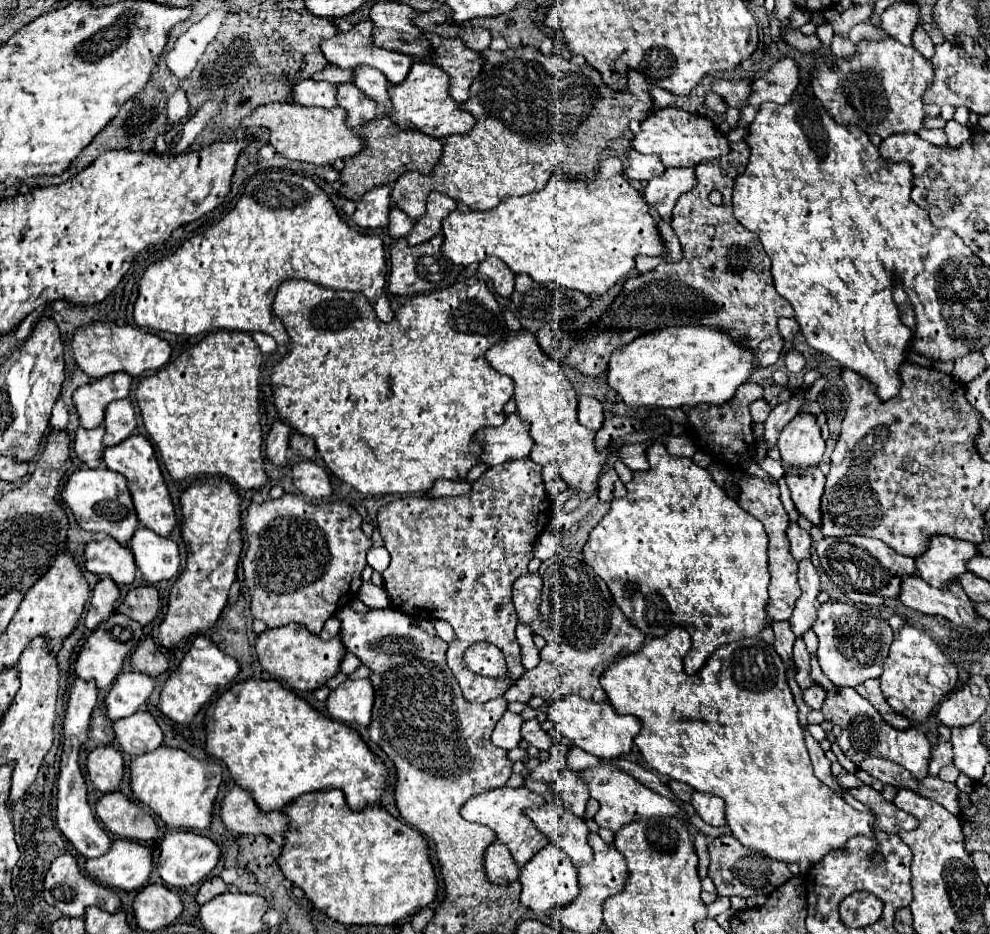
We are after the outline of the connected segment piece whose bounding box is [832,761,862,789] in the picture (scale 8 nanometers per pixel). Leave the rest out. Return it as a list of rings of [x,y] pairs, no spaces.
[[[836,761],[836,763],[832,763],[832,775],[834,775],[834,779],[836,779],[844,789],[860,787],[860,785],[862,785],[862,781],[860,781],[856,775],[848,773],[848,771],[838,763],[838,761]]]

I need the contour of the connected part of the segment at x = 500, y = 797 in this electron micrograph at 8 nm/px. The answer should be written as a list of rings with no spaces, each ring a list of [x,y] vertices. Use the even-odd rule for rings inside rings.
[[[500,787],[500,789],[492,789],[492,793],[480,793],[480,797],[472,797],[462,807],[460,815],[466,821],[482,823],[482,825],[490,827],[494,831],[496,839],[510,849],[514,863],[518,867],[524,867],[544,845],[548,845],[548,837],[544,833],[540,833],[536,829],[536,825],[528,817],[524,817],[524,813],[522,813],[526,807],[540,807],[540,805],[544,805],[544,797],[532,793],[526,787],[518,787],[518,789]]]

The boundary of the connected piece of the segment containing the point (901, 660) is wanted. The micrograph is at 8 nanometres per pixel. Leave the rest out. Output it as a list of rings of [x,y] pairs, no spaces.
[[[904,625],[894,633],[890,653],[882,665],[882,693],[896,713],[902,713],[908,719],[924,721],[934,707],[956,687],[958,669],[944,657],[940,647],[930,639],[928,633],[918,631],[916,627]]]

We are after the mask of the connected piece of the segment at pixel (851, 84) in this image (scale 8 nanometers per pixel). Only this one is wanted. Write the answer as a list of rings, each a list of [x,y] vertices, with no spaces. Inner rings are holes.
[[[884,37],[878,41],[860,41],[856,53],[850,57],[818,51],[816,69],[810,71],[810,85],[836,123],[854,123],[868,135],[876,133],[886,139],[898,131],[918,133],[922,129],[926,117],[922,93],[932,77],[932,63],[912,45],[902,45],[892,37]]]

